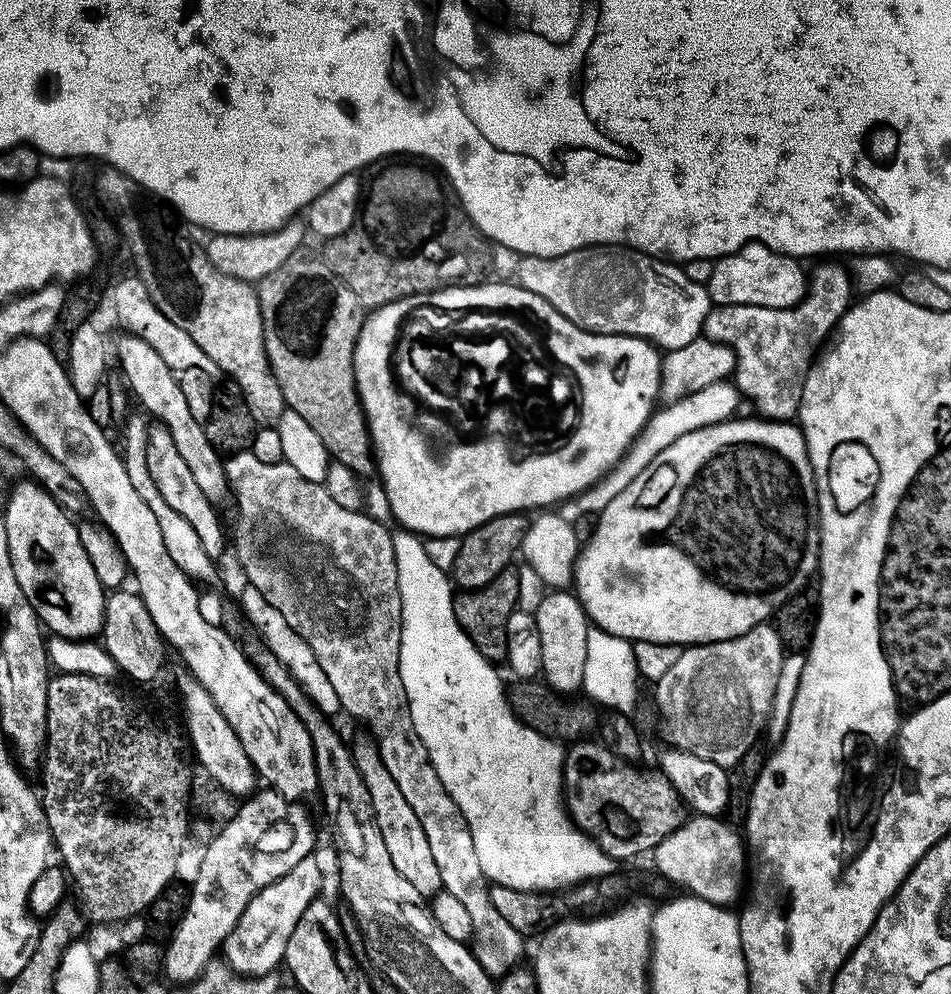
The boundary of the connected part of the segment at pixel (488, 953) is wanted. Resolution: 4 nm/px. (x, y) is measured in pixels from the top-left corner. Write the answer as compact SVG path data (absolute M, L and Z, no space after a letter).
M436 772L415 776L415 784L403 790L406 802L410 802L410 810L414 810L414 814L418 814L418 822L422 822L426 842L430 842L430 854L434 854L434 863L438 866L441 889L445 893L448 891L464 907L472 923L472 932L476 935L476 941L470 944L472 952L491 977L504 977L521 963L520 955L524 952L525 941L520 932L514 930L514 926L510 926L510 922L506 922L498 910L492 908L488 897L490 884L478 864L474 840L456 800L446 790L446 786L442 786L442 778L438 778Z

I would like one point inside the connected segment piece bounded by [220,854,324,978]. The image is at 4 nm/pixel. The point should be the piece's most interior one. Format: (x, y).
(256, 946)

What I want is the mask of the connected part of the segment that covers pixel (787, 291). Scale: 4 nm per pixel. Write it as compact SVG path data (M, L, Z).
M760 246L753 256L733 254L719 257L711 265L712 273L706 279L708 296L713 305L737 304L740 310L791 310L804 299L806 272L791 256L781 256Z

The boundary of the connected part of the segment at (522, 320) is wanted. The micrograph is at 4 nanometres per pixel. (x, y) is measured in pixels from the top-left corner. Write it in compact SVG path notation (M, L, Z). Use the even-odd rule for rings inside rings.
M485 282L485 283L482 283L482 284L475 284L475 285L474 285L474 286L470 286L470 287L469 287L469 288L465 288L465 287L462 287L462 288L458 288L458 289L454 289L454 288L443 288L443 289L441 289L441 290L440 290L440 292L439 292L439 294L429 294L429 295L427 295L427 296L409 296L409 297L408 297L408 299L406 299L406 300L396 300L396 301L395 301L395 302L394 302L394 303L393 303L393 304L387 304L387 305L386 305L386 306L382 306L382 307L381 307L381 308L377 308L377 309L375 309L375 310L372 310L372 311L369 311L369 312L368 312L368 313L367 313L367 316L366 316L366 319L365 319L365 321L364 321L364 324L363 324L363 325L362 325L362 326L361 326L361 332L360 332L360 336L359 336L359 337L358 337L358 338L357 338L357 342L356 342L356 348L355 348L355 349L354 349L354 350L353 350L353 368L354 368L354 372L353 372L353 378L354 378L354 380L355 380L355 389L356 389L356 390L357 390L357 391L358 391L358 400L359 400L359 403L360 403L360 404L361 404L361 405L362 405L362 412L363 412L363 415L364 415L364 416L365 416L365 417L366 417L366 424L367 424L367 420L368 420L368 424L369 424L369 426L370 426L370 427L372 427L372 428L373 428L373 430L374 430L374 431L376 431L376 433L374 433L374 434L373 434L373 436L372 436L372 444L373 444L373 445L372 445L372 444L371 444L371 447L372 447L372 448L373 448L373 449L374 449L374 456L375 456L375 459L376 459L376 460L377 460L377 461L378 461L378 472L379 472L379 468L380 468L380 476L381 476L381 478L382 478L382 479L384 479L384 492L385 492L385 494L386 494L386 495L388 495L388 508L389 508L389 510L390 510L390 511L392 511L392 516L393 516L393 518L394 518L394 519L396 519L396 520L397 520L397 522L398 522L398 523L400 523L400 524L397 524L397 525L399 525L399 527L400 527L400 528L401 528L401 529L404 529L404 530L407 530L407 531L410 531L410 532L414 532L414 533L417 533L417 534L419 534L419 535L420 535L420 536L421 536L421 537L424 537L424 538L429 538L429 537L428 537L428 536L436 536L436 537L432 537L432 538L460 538L460 535L462 535L462 534L463 534L463 532L472 532L472 531L474 531L474 530L475 530L475 528L476 528L476 531L477 531L477 530L480 530L480 529L483 529L483 527L484 527L484 525L485 525L485 524L488 524L488 523L490 523L490 521L491 521L491 520L497 520L497 518L498 518L498 517L499 517L499 516L506 516L506 515L509 515L509 514L520 514L520 513L523 513L523 512L524 512L524 511L525 511L525 510L528 510L528 509L524 509L524 508L540 508L540 507L542 507L542 506L543 506L543 504L553 504L553 506L556 506L556 505L559 505L559 504L560 504L560 503L561 503L561 502L563 502L563 501L565 501L565 500L567 500L567 499L569 499L569 498L575 498L575 497L577 497L577 496L579 496L579 495L581 495L581 494L584 494L584 493L587 493L587 492L588 492L588 491L589 491L589 489L591 489L591 488L592 488L592 487L593 487L593 485L595 485L595 484L596 484L596 483L597 483L597 481L599 481L599 480L600 480L600 479L601 479L601 477L603 477L603 476L604 476L604 475L605 475L605 473L607 473L607 472L608 472L608 471L609 471L609 470L611 470L611 469L613 469L613 468L615 468L615 467L616 467L616 465L617 465L617 464L619 464L619 463L620 463L620 461L621 461L621 459L622 459L622 457L623 457L623 456L624 456L624 454L625 454L625 453L626 453L626 452L627 452L627 451L628 451L628 449L629 449L629 448L631 448L631 447L632 447L632 445L633 445L633 441L634 441L634 440L636 440L636 438L637 438L637 437L638 437L638 436L640 436L640 434L641 434L641 433L642 433L642 432L643 432L643 431L644 431L644 429L645 429L645 427L646 427L646 425L647 425L647 423L648 423L648 421L649 421L649 419L650 419L650 417L651 417L651 416L652 416L652 415L653 415L653 412L652 412L652 403L654 403L654 402L655 402L655 403L657 403L657 400L658 400L658 397L659 397L659 394L660 394L660 368L661 368L661 365L662 365L662 356L661 356L661 353L660 353L660 352L659 352L659 351L657 351L657 349L656 349L656 348L655 348L655 347L653 347L653 345L651 345L651 344L649 344L649 343L648 343L648 341L647 341L647 340L638 340L638 339L636 339L636 337L635 337L635 336L621 336L621 335L618 335L618 336L602 336L602 335L599 335L599 334L597 334L597 333L595 333L595 332L587 332L587 331L586 331L586 330L582 330L582 329L581 329L581 328L579 328L579 327L578 327L578 326L574 326L574 322L570 322L570 321L569 321L569 320L567 320L567 319L566 319L566 318L565 318L565 316L563 316L563 315L562 315L562 314L558 314L558 310L554 310L554 306L550 306L550 302L546 302L546 301L545 301L545 300L543 300L543 299L542 299L542 298L538 298L538 297L537 297L537 296L535 296L535 295L534 295L534 294L530 294L530 293L529 293L529 292L527 292L527 290L526 290L526 289L524 289L524 288L521 288L521 287L520 287L520 285L519 285L519 283L516 283L516 282L511 282L511 283L512 283L512 284L492 284L492 283L493 283L493 282ZM422 312L427 312L427 314L428 314L428 315L429 315L429 316L426 316L426 317L424 317L424 318L423 318L423 319L422 319L422 320L421 320L421 322L420 322L420 324L421 324L421 328L416 328L416 329L414 329L414 330L413 330L413 332L408 332L408 333L406 333L406 334L405 334L405 336L404 336L404 337L402 337L402 336L403 336L403 334L404 334L404 324L403 324L403 320L404 320L404 315L406 315L406 316L418 316L418 315L420 315L420 314L421 314L421 313L422 313ZM391 364L400 364L400 369L398 369L398 370L397 370L397 372L396 372L396 380L397 380L397 382L398 382L398 383L400 383L400 384L401 384L401 386L402 386L402 387L404 387L404 388L409 388L409 390L410 390L410 391L412 391L412 392L413 392L413 394L414 394L414 395L416 395L416 396L417 396L417 398L418 398L418 399L420 399L420 400L421 400L421 402L422 402L422 403L424 403L424 404L425 404L425 406L426 406L426 407L428 407L428 408L432 408L432 412L433 412L433 414L434 414L434 415L436 415L436 416L437 416L437 420L436 420L436 424L437 424L437 426L438 426L438 427L440 427L440 428L444 428L444 427L446 427L446 426L447 426L447 424L448 424L448 420L447 420L447 416L448 416L448 412L460 412L460 411L462 411L462 410L463 410L463 408L464 408L464 396L463 396L463 394L462 394L462 393L460 393L460 391L464 391L464 392L472 392L472 393L470 393L470 394L469 394L469 396L468 396L468 400L469 400L469 402L470 402L470 403L472 403L472 404L476 404L476 403L478 403L478 402L479 402L479 400L480 400L480 396L479 396L479 394L478 394L478 393L476 393L476 392L492 392L492 391L496 391L496 392L504 392L504 432L480 432L480 433L478 433L478 434L477 434L477 436L476 436L476 440L475 440L475 438L474 438L474 437L472 437L472 436L468 436L468 437L466 437L466 438L465 438L465 440L464 440L464 441L462 441L462 442L461 442L461 444L459 444L459 442L458 442L458 441L456 441L456 440L455 440L455 438L454 438L454 437L452 437L452 436L436 436L436 437L434 437L434 438L433 438L433 440L432 440L432 444L433 444L433 446L434 446L434 447L436 447L436 452L431 452L431 450L430 450L430 449L428 449L428 444L427 444L427 442L426 442L426 441L424 441L424 436L423 436L423 434L422 434L422 433L420 433L420 432L415 432L415 430L414 430L414 429L412 429L412 428L407 428L407 426L406 426L406 425L404 425L404 424L403 424L403 422L402 422L402 421L400 421L400 412L399 412L399 408L400 408L400 396L399 396L399 394L398 394L398 393L396 393L396 388L395 388L395 386L394 386L394 385L392 385L392 374L391 374L391 372L392 372L392 368L391 368ZM552 376L564 376L564 384L548 384L548 383L550 383L550 382L551 382L551 380L552 380ZM447 380L452 380L452 388L453 388L453 390L454 390L454 391L456 391L456 393L454 393L454 394L453 394L453 396L451 396L451 394L450 394L450 393L448 393L448 392L444 392L444 383L446 383L446 382L447 382ZM564 411L568 411L568 412L576 412L576 420L564 420L564 416L563 416L563 414L562 414L562 413L560 413L560 412L564 412Z

